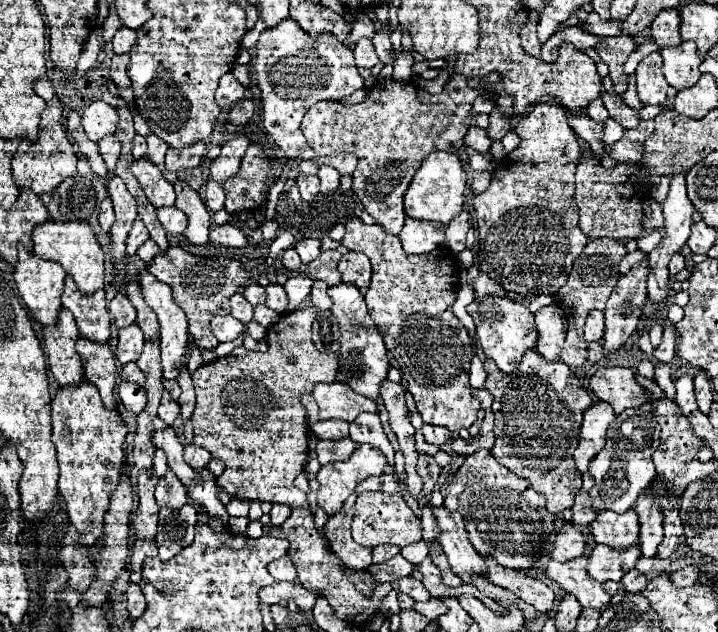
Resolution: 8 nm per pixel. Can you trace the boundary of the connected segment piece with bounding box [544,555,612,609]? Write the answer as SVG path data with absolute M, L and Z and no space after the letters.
M576 557L566 563L558 563L554 559L548 561L544 575L556 581L566 593L572 593L582 607L596 607L602 609L612 599L604 587L594 581L586 571L586 557Z

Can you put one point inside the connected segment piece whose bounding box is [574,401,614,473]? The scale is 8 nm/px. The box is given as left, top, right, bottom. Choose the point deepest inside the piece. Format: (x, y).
(596, 419)

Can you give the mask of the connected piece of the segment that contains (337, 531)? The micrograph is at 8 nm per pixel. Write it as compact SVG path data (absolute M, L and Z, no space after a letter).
M355 492L350 495L344 507L336 515L330 515L324 525L324 535L332 551L354 571L368 569L372 565L372 549L358 545L350 535L350 523L355 512L357 496Z

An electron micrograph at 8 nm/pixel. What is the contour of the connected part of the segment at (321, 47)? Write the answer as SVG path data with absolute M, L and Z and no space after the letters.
M286 19L276 27L268 27L260 33L250 63L256 85L260 89L264 127L272 135L276 145L282 147L284 155L298 161L310 159L318 165L334 167L340 175L352 175L358 165L358 157L354 157L354 153L320 157L310 149L306 137L300 131L300 121L314 103L322 99L342 101L344 97L364 87L364 79L358 71L358 65L354 63L352 49L340 43L332 33L310 37L308 33L302 33L302 29L298 29L296 21Z

